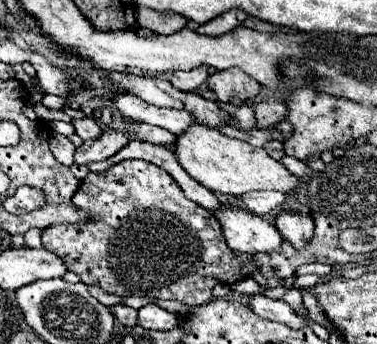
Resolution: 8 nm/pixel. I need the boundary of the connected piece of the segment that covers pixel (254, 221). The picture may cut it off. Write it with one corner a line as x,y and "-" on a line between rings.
221,205
213,213
221,223
223,237
233,251
241,253
271,253
281,245
281,233
265,219
233,205

